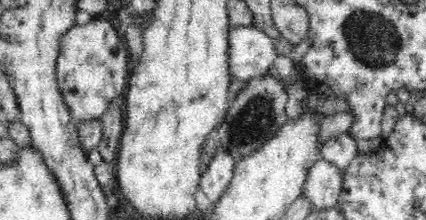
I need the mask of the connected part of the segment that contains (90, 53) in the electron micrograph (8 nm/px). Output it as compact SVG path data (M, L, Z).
M93 18L88 24L75 25L61 37L57 81L61 95L77 124L101 118L111 102L125 94L131 71L127 64L129 48L123 42L121 30L115 29L109 20Z

